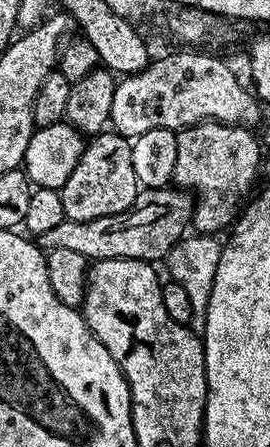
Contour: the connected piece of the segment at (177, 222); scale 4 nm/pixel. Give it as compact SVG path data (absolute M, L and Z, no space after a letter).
M176 186L150 187L137 192L137 199L123 213L111 217L95 217L95 221L65 218L39 237L46 252L71 249L83 253L90 261L99 259L143 259L161 261L176 243L185 238L193 221L194 196Z

